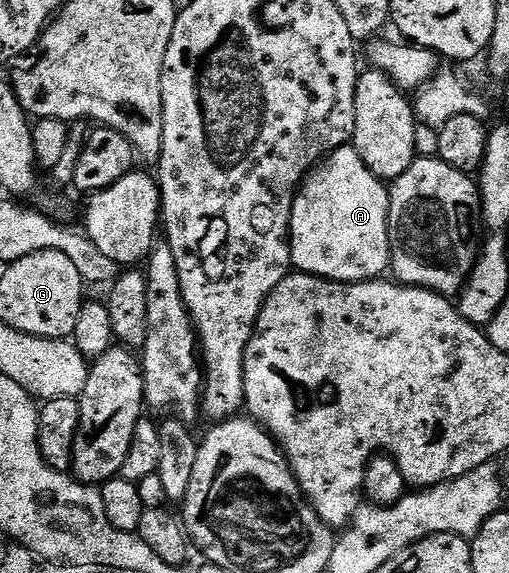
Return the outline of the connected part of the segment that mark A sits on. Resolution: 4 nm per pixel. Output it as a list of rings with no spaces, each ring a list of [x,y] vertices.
[[[351,145],[339,147],[321,159],[304,176],[292,201],[290,246],[293,268],[305,275],[317,275],[339,283],[364,283],[368,279],[381,278],[392,261],[388,236],[388,192],[389,188],[377,175],[370,173],[370,169],[366,169],[362,157],[358,157]]]

